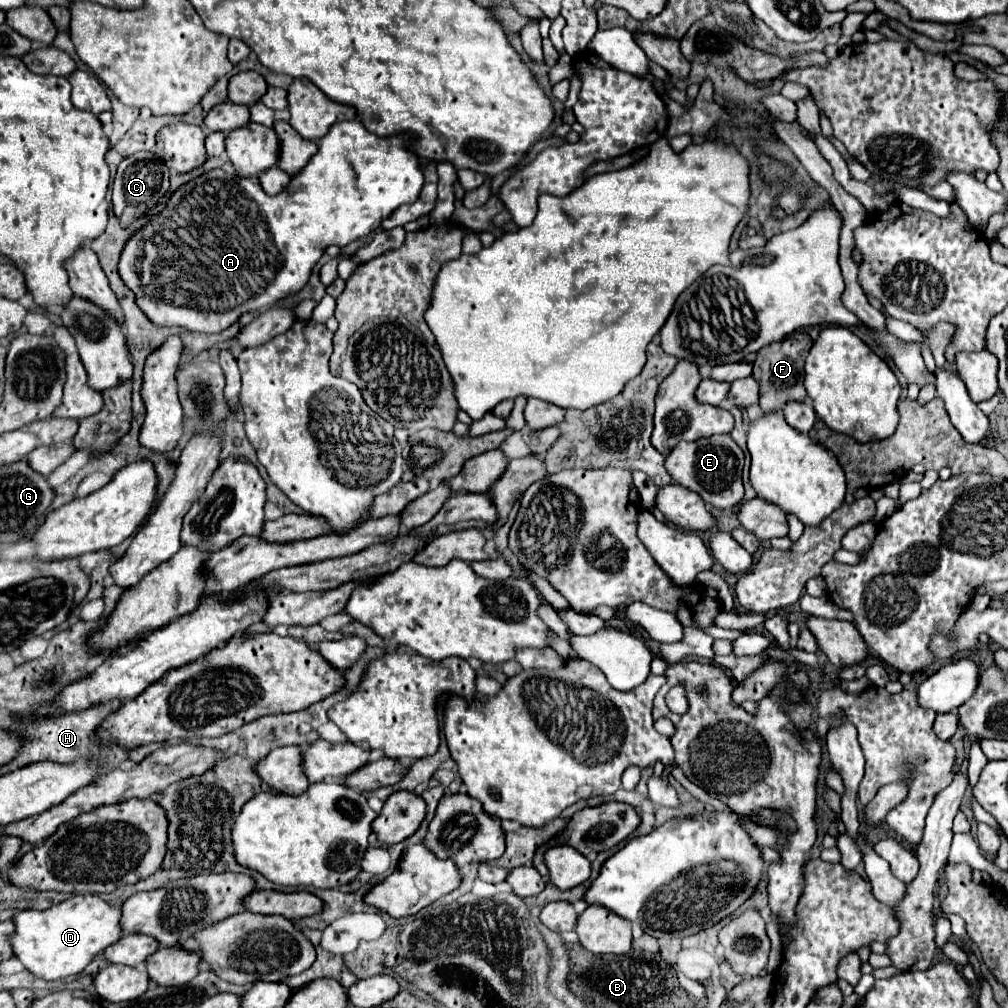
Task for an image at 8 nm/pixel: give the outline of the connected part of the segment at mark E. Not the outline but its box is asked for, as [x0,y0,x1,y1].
[665,435,743,509]

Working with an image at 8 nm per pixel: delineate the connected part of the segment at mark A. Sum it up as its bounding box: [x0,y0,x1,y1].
[119,119,423,333]

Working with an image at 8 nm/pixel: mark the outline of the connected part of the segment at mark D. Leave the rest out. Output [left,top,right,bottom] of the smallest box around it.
[9,895,121,981]

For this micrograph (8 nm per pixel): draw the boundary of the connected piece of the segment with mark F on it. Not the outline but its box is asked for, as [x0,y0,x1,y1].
[753,331,813,413]

